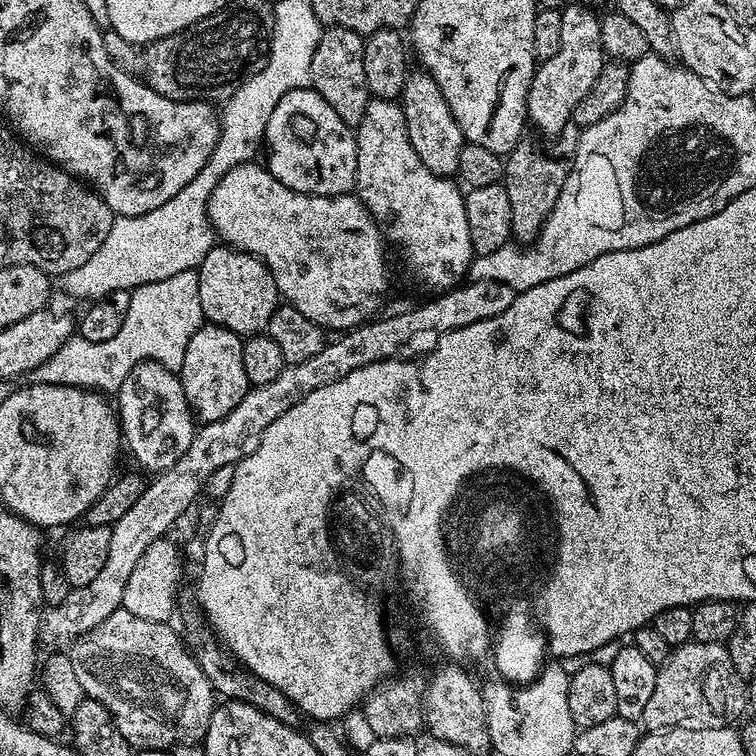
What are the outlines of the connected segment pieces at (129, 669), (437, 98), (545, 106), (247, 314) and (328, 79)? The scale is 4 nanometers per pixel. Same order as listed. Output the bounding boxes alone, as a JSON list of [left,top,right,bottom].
[[70,606,218,752],[398,70,466,177],[528,2,606,138],[198,246,281,338],[310,28,369,125]]

